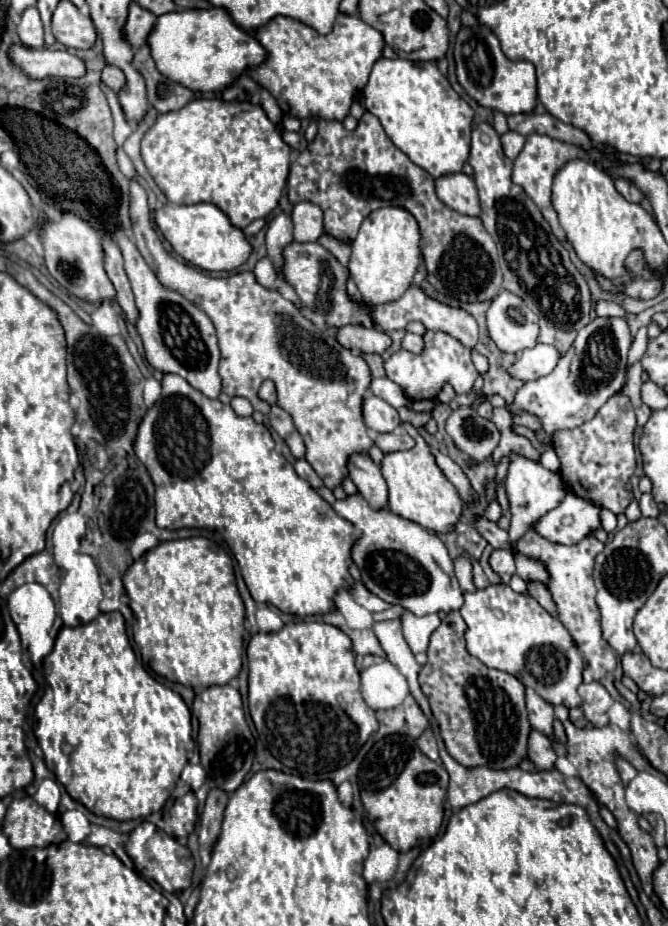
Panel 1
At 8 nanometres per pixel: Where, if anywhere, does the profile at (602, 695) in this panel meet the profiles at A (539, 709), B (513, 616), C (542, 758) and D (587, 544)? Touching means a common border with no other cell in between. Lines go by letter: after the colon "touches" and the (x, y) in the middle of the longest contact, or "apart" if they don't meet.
A: apart
B: touches (579, 694)
C: apart
D: touches (591, 681)

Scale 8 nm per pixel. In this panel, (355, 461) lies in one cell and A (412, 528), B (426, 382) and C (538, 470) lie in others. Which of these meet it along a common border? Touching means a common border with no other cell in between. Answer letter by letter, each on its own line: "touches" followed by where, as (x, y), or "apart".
A: touches (369, 502)
B: apart
C: apart

